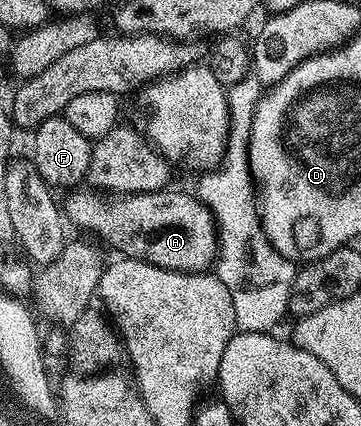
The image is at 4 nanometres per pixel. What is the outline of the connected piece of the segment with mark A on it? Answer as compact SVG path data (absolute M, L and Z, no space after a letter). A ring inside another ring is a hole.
M75 188L67 199L61 202L61 210L66 221L79 230L88 230L96 234L100 243L108 242L125 258L135 258L139 262L148 262L157 268L165 268L182 274L201 274L214 267L219 257L219 227L215 225L215 215L194 193L182 194L179 190L164 188L151 190L147 194L108 194L94 188Z

